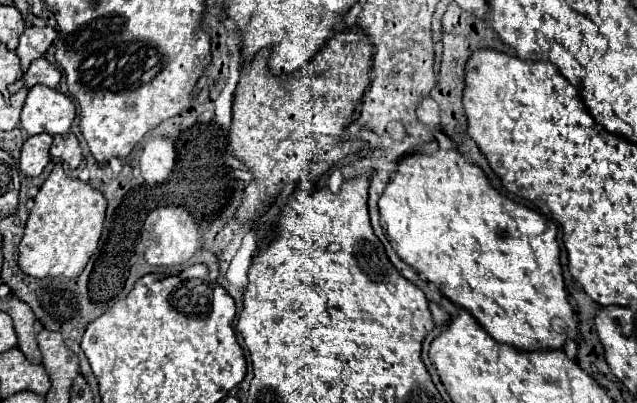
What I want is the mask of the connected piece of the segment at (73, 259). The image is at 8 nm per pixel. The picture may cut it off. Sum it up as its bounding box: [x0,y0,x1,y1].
[18,163,106,279]

